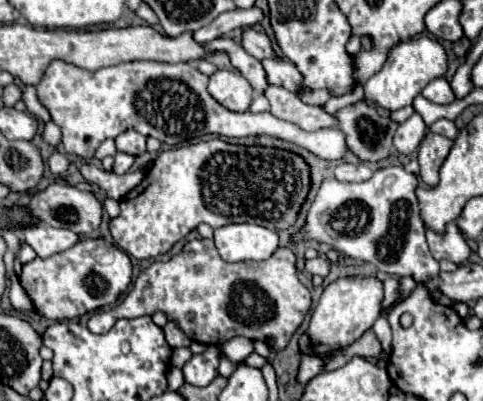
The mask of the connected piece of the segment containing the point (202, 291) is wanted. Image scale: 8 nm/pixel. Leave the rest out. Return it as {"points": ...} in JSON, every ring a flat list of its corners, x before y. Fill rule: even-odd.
{"points":[[196,238,196,240,186,242,184,248,182,248,182,252,176,254,176,256,172,256,170,260,150,264,150,266,136,278,136,282,134,282,132,290,128,292,128,296,124,298,124,302,120,302,118,306,110,308,110,310,102,310,102,312,92,314,92,316,88,318,88,322,86,322,86,326,88,326,90,332,94,332,94,334,104,334,104,332,108,332,108,330,116,324,116,320,120,320,120,318,138,318,138,316,146,316,146,314,152,316,154,312,164,312,166,318,168,318,170,322,174,322,174,324,176,324,190,340,194,340,194,342,200,342,200,344,224,344,224,342,228,342,228,340,234,338,234,336,246,336,246,338,250,338,250,340,262,340,262,342,266,342,268,338,272,338,272,340,274,340,272,348,278,352,278,350,282,350,282,348,288,344,288,340,292,338,292,334,296,332,296,328,302,324,302,320,304,320,308,308,310,308,310,290,308,290,308,288,300,282,300,278,298,278,296,258,294,258,294,254,292,254,290,248,278,248,278,250,276,250,268,260,264,260,264,262,254,262,254,264,226,264,226,262,218,256,218,250,214,248,214,242,212,242,212,240,208,240,208,238]]}

